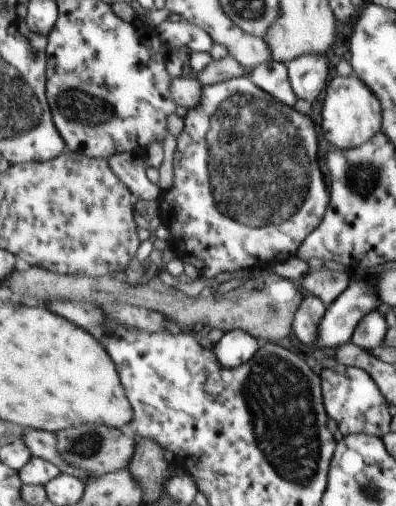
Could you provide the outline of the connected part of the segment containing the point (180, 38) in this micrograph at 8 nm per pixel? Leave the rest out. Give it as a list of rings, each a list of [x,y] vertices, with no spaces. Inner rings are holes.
[[[173,17],[173,21],[162,22],[158,31],[161,39],[175,49],[186,47],[191,52],[211,52],[215,45],[206,29],[183,18]]]

